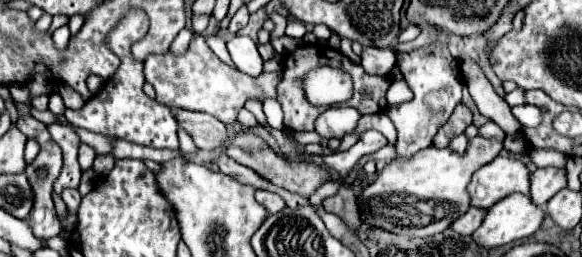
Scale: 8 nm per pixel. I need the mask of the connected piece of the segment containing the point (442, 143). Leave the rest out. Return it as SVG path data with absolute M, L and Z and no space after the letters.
M458 104L456 110L452 112L450 120L438 130L438 134L434 136L434 146L436 148L446 148L450 144L450 140L458 134L464 132L466 126L472 124L472 112L464 106L464 104Z

